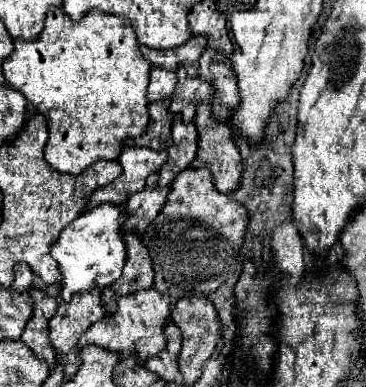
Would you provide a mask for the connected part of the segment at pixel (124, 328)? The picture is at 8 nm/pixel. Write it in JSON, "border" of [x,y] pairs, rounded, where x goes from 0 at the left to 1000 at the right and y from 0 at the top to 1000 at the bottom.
{"border":[[[388,747],[366,762],[322,762],[322,804],[290,814],[279,829],[262,829],[219,876],[219,897],[240,886],[262,886],[284,902],[322,907],[333,928],[355,917],[377,917],[377,938],[399,938],[410,922],[437,912],[454,897],[454,871],[448,871],[448,845],[464,829],[464,788],[470,778],[432,757],[426,747]]]}

